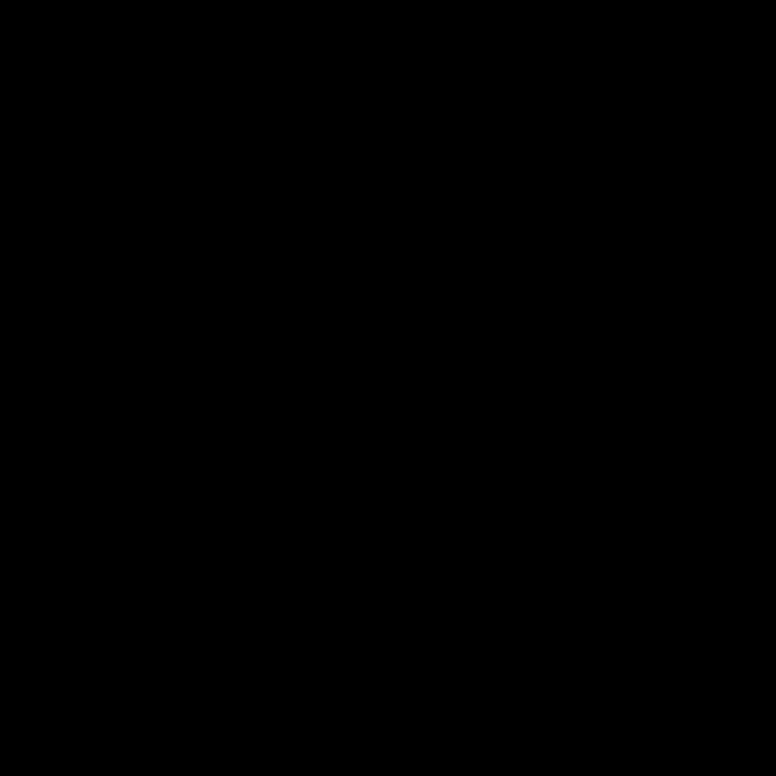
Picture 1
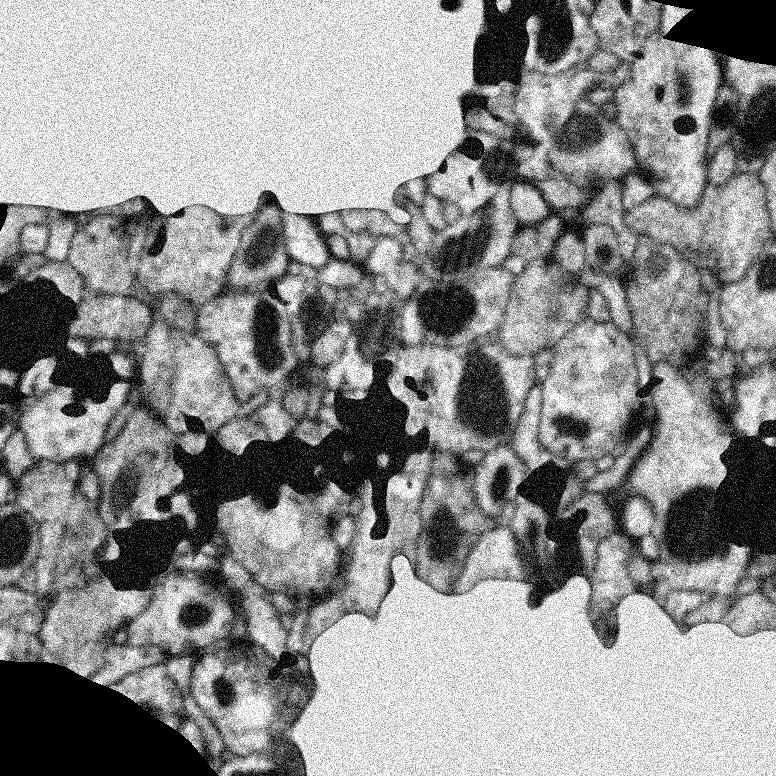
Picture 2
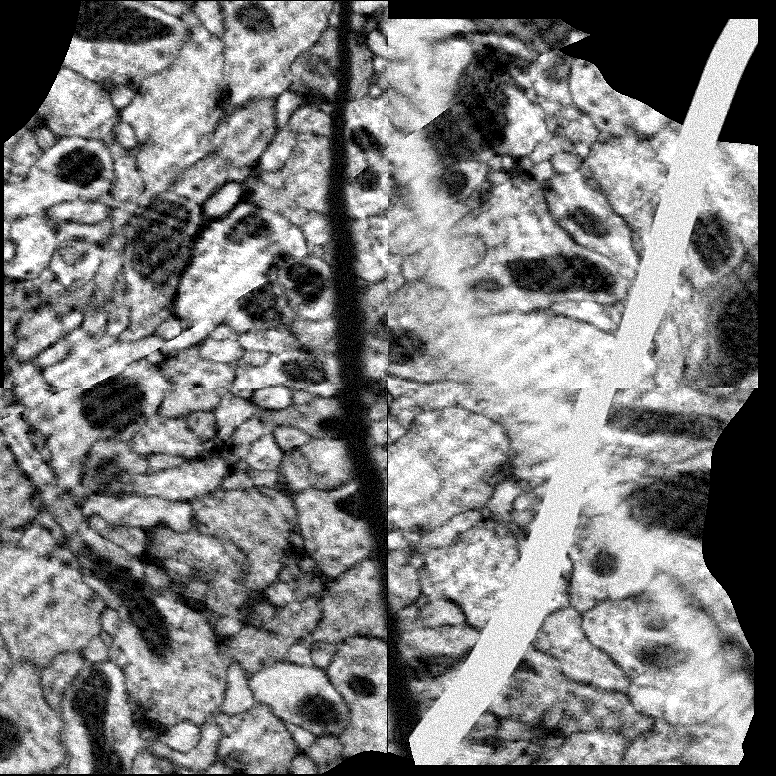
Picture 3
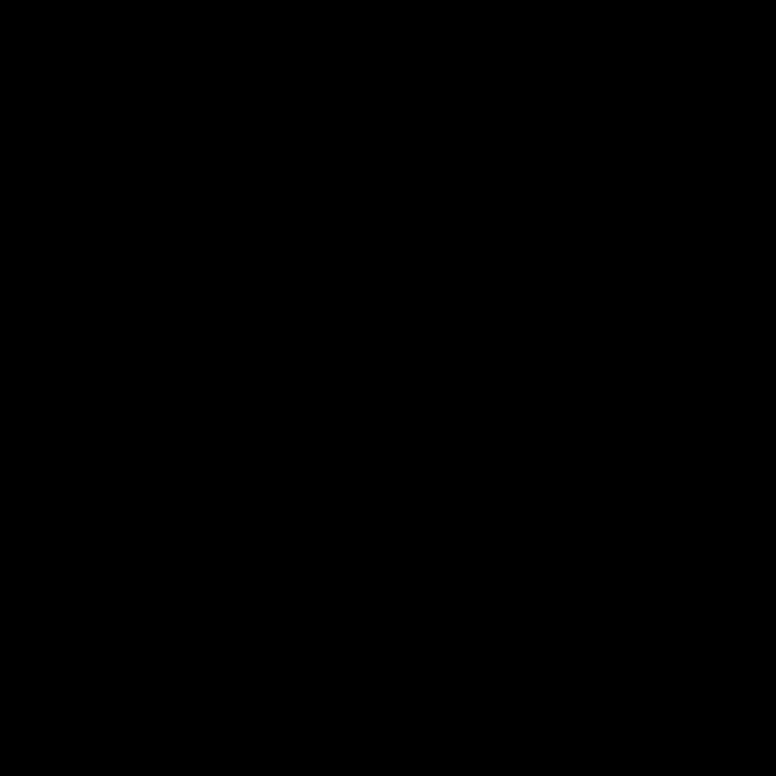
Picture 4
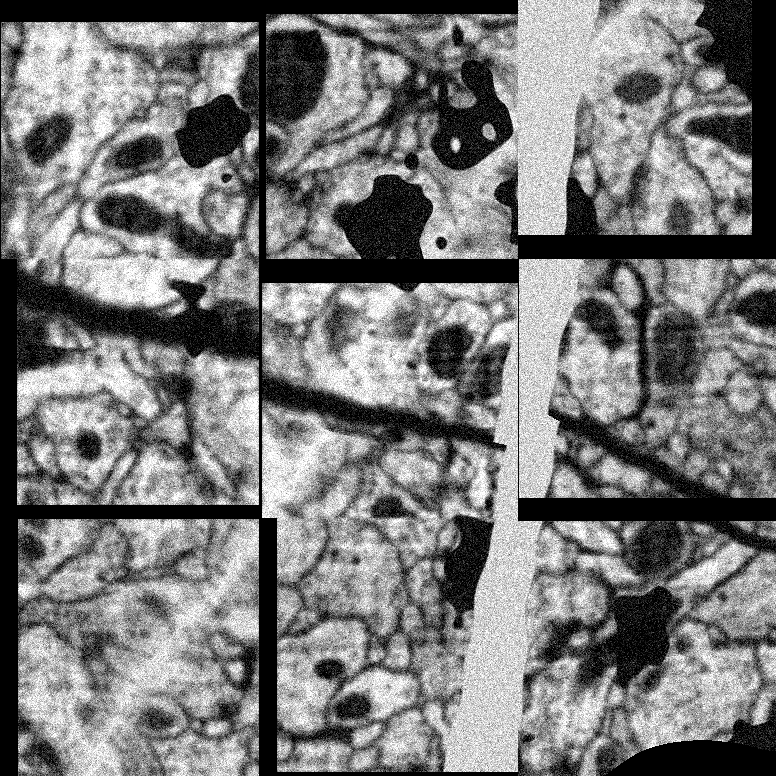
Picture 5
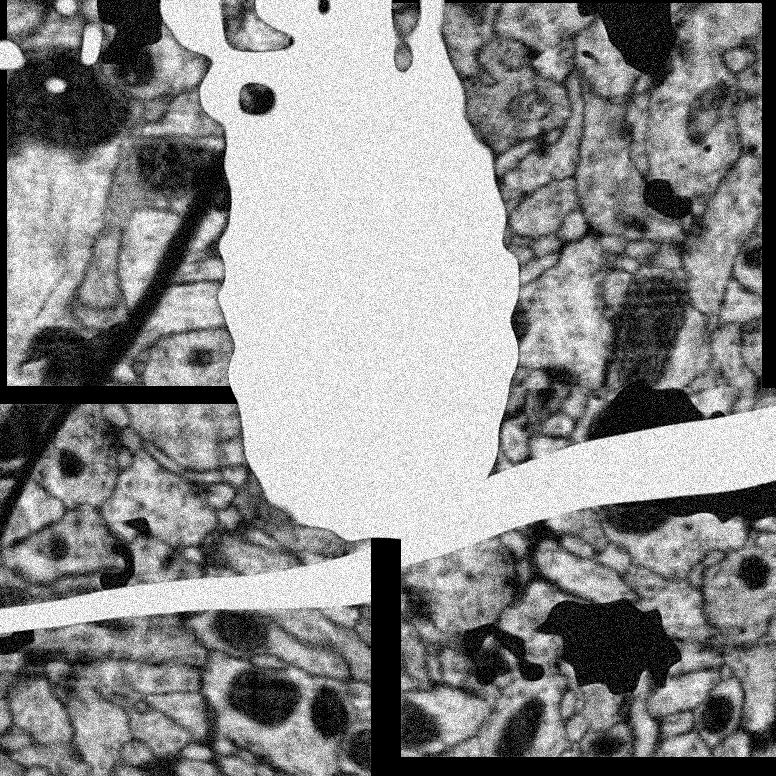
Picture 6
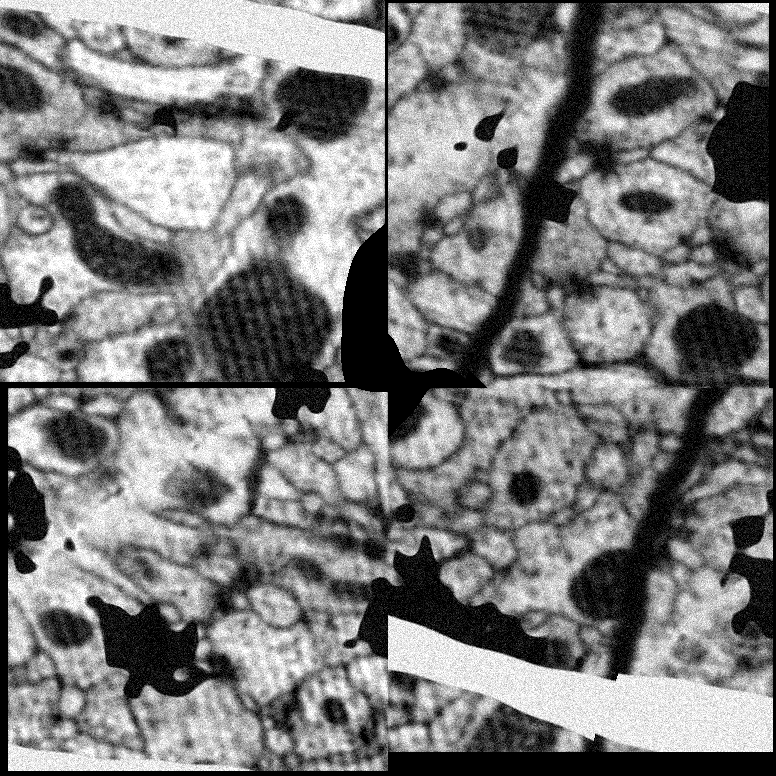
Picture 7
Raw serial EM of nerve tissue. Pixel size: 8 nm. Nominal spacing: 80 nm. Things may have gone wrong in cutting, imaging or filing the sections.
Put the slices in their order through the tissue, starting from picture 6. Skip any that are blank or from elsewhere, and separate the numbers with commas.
6, 7, 3, 5, 2

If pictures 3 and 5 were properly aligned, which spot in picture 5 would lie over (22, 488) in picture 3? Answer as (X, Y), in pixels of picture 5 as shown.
(725, 587)

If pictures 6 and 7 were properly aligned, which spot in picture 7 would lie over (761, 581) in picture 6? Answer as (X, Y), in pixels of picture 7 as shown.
(516, 479)

